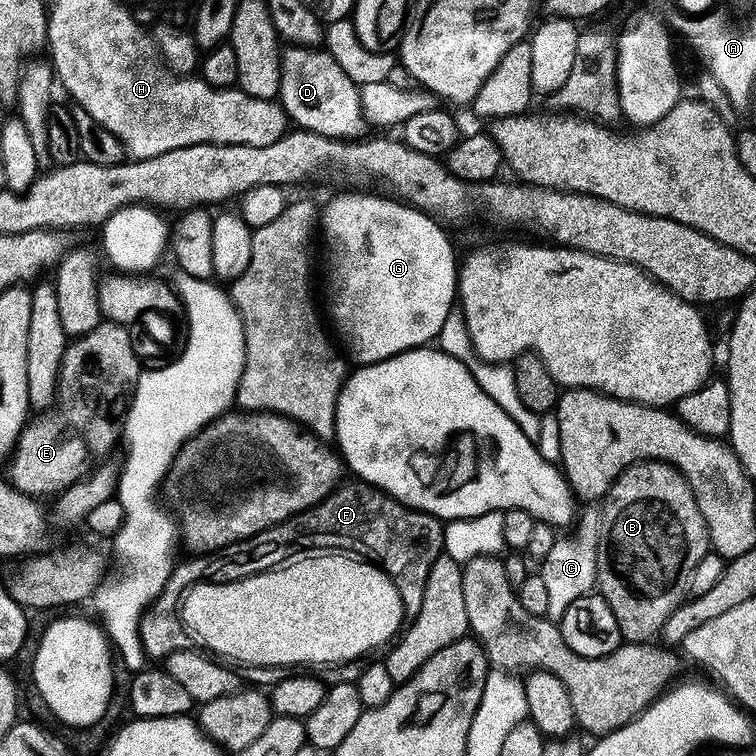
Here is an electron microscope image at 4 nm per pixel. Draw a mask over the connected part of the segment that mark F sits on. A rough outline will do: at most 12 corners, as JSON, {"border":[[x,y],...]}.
{"border":[[341,483],[281,524],[208,554],[239,580],[268,548],[309,536],[382,569],[418,618],[444,552],[440,517]]}

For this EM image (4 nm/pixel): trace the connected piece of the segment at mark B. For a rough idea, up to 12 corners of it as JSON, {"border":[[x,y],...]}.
{"border":[[665,460],[602,501],[596,588],[647,644],[710,550],[694,490]]}

